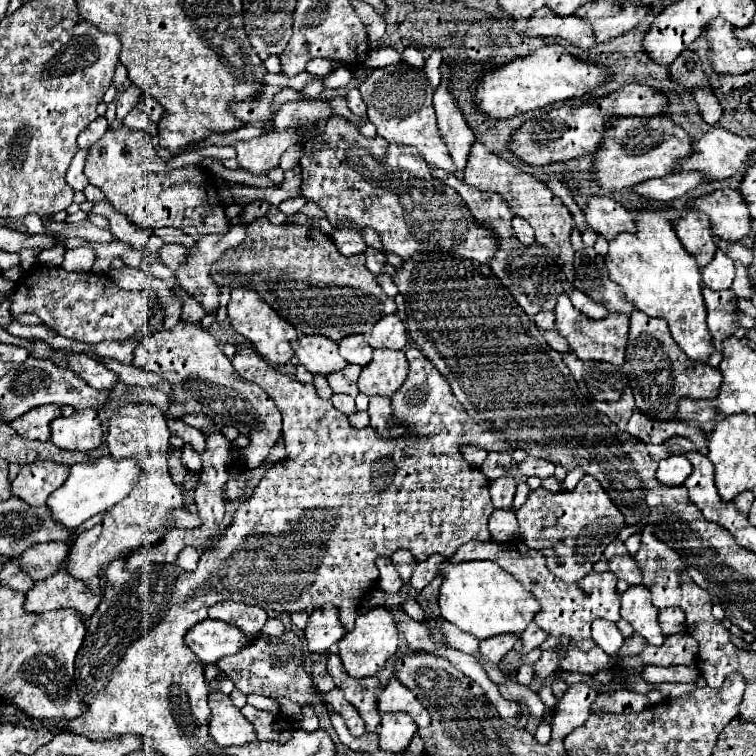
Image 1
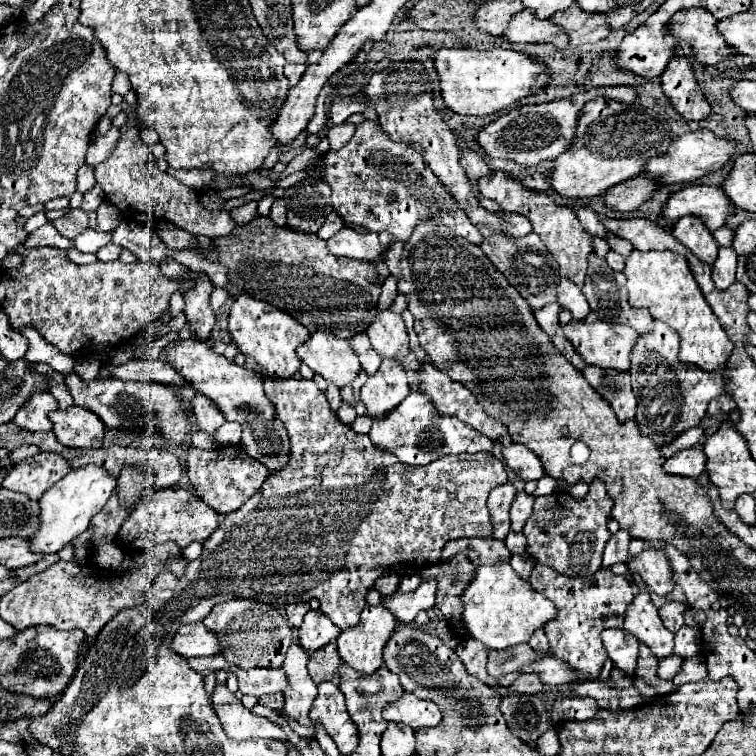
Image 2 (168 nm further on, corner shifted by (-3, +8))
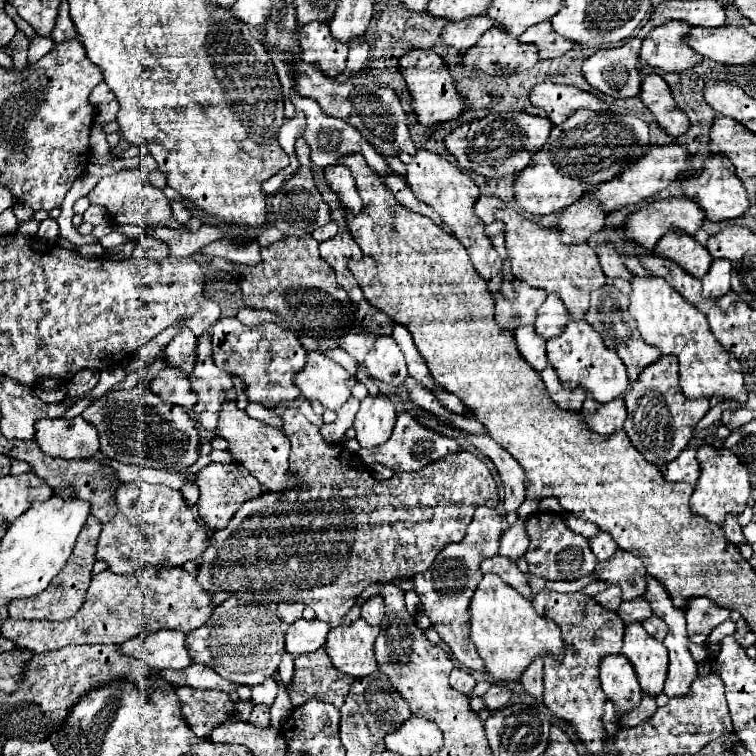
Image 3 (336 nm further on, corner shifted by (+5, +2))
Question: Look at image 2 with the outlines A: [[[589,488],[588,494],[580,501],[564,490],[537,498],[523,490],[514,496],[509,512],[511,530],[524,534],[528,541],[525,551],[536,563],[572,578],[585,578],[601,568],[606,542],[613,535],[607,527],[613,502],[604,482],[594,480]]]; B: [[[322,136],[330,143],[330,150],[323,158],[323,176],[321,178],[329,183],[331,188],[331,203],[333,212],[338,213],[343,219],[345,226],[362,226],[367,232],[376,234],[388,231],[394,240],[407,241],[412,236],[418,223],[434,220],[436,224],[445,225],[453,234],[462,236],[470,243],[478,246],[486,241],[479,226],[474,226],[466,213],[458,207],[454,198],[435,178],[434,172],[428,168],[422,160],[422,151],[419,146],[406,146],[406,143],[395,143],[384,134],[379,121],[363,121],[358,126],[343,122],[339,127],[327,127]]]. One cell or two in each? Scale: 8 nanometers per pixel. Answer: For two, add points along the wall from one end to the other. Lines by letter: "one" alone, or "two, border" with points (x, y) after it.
A: two, border (535, 498), (532, 511), (522, 529), (523, 532)
B: two, border (356, 126), (345, 145), (342, 145), (337, 150), (330, 150)

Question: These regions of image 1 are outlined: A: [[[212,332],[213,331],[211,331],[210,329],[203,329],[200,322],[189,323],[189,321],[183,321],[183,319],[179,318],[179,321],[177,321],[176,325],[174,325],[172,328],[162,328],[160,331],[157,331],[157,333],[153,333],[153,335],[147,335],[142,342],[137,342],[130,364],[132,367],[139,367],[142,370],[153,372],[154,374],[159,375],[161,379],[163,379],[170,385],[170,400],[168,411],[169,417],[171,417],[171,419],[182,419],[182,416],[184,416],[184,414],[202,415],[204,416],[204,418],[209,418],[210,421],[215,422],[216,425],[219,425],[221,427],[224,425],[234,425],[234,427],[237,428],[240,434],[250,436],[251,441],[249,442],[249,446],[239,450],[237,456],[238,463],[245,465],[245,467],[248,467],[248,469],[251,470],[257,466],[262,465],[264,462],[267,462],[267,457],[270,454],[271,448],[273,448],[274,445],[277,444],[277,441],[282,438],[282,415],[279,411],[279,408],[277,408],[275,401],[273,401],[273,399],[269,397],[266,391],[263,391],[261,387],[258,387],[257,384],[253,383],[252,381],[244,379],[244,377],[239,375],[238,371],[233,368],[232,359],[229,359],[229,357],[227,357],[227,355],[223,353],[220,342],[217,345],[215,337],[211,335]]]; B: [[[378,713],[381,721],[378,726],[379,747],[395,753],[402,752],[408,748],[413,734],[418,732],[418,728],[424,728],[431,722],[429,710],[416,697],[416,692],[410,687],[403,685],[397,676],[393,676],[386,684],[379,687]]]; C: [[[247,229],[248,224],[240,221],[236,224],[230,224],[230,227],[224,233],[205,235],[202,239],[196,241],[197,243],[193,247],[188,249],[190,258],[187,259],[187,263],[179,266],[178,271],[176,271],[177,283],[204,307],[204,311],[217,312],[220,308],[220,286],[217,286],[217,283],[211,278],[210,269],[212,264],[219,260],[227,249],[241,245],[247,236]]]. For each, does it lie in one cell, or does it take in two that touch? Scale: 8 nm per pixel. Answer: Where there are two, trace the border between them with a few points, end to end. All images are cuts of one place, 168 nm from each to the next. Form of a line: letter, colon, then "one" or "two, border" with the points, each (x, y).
A: one
B: two, border (379, 713), (403, 710), (418, 727)
C: one

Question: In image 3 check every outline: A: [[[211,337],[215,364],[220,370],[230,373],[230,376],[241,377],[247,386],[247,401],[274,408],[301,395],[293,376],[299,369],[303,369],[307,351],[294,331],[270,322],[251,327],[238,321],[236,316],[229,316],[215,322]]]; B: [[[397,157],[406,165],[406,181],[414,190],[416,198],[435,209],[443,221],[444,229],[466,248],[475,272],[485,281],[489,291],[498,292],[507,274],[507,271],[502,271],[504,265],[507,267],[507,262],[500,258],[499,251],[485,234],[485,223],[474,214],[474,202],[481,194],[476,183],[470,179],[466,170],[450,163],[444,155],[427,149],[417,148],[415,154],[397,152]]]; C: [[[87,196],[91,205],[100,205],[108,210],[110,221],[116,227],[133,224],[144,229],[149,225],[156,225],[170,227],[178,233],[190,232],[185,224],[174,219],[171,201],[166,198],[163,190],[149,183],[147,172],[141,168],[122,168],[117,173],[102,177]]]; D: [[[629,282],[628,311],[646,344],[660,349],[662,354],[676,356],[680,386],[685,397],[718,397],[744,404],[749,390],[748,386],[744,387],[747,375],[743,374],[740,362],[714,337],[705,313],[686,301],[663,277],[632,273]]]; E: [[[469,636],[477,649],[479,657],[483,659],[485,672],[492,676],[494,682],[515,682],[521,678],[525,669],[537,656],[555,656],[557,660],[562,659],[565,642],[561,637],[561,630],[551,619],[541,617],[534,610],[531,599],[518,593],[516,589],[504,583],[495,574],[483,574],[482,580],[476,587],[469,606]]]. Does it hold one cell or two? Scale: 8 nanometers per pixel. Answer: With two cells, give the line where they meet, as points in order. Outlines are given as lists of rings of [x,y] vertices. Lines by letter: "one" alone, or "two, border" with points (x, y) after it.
A: one
B: one
C: one
D: one
E: one

